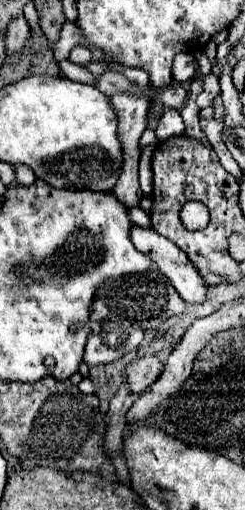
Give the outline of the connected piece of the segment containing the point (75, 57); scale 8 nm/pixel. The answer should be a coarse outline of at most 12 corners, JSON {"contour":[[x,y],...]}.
{"contour":[[75,47],[69,61],[89,67],[91,51],[87,47]]}

